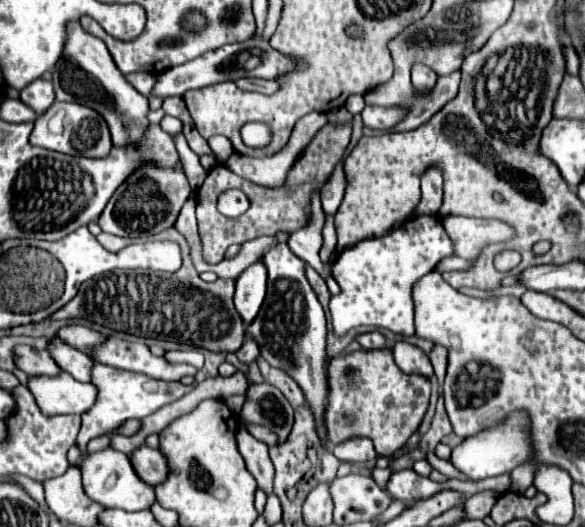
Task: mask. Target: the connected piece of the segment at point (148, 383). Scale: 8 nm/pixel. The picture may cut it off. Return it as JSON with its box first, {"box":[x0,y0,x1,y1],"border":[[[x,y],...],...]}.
{"box":[77,362,189,456],"border":[[[99,362],[93,364],[91,384],[97,388],[97,400],[83,414],[83,426],[81,426],[79,436],[77,436],[77,448],[81,450],[81,456],[85,456],[87,442],[91,438],[97,438],[97,436],[113,432],[119,424],[123,424],[129,418],[141,420],[141,418],[157,412],[165,404],[179,400],[183,394],[189,392],[189,386],[185,386],[181,382],[163,382],[163,380],[149,378],[145,374],[113,370],[113,366],[105,366],[105,364],[99,364]]]}

